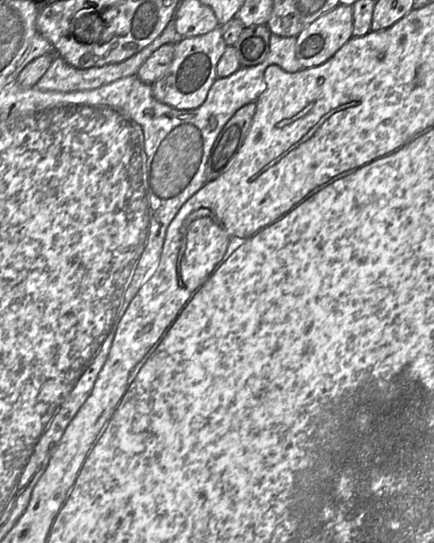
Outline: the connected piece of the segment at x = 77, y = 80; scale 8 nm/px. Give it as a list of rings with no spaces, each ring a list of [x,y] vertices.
[[[173,17],[168,22],[167,26],[162,31],[162,33],[156,39],[154,39],[150,44],[148,44],[138,53],[134,54],[130,58],[119,63],[111,63],[100,67],[91,67],[87,69],[78,69],[67,64],[59,55],[55,55],[50,67],[45,72],[45,74],[39,79],[39,81],[35,84],[35,87],[42,91],[60,91],[60,92],[83,91],[83,90],[91,90],[99,88],[103,85],[109,84],[118,79],[128,77],[131,75],[136,75],[141,65],[160,46],[166,43],[176,44],[180,39],[181,37],[178,35],[176,31],[175,19]]]

